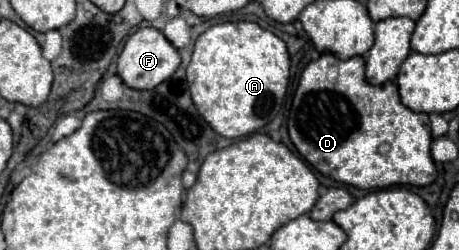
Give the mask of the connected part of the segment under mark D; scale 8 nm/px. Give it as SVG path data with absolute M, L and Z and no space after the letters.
M331 53L321 55L317 61L311 61L299 79L291 113L289 113L289 137L301 157L311 163L319 173L347 183L359 189L383 189L389 185L431 185L437 177L435 163L431 159L431 125L425 113L415 113L407 109L397 93L395 83L385 83L373 87L365 81L365 59L337 59Z

